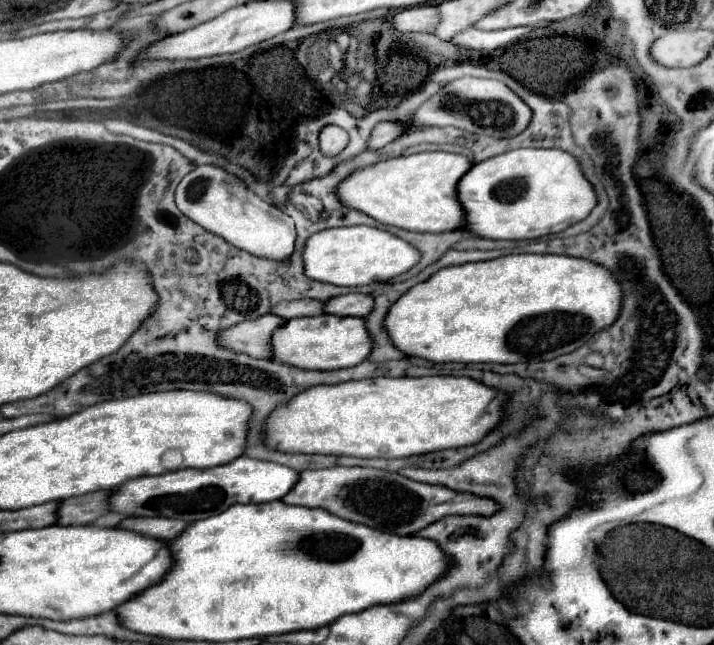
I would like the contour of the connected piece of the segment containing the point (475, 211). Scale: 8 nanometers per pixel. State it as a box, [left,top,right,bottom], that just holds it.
[459,148,597,240]

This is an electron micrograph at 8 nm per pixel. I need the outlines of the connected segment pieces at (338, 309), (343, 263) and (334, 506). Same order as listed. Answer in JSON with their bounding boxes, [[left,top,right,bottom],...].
[[325,294,373,316],[305,226,421,282],[283,466,499,536]]

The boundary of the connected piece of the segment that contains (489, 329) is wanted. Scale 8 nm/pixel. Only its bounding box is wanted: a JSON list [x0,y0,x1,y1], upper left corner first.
[385,254,621,364]

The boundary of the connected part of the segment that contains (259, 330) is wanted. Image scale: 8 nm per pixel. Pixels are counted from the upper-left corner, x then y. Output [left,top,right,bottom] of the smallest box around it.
[221,314,285,358]

